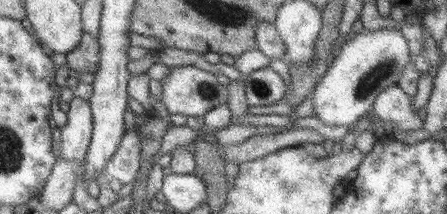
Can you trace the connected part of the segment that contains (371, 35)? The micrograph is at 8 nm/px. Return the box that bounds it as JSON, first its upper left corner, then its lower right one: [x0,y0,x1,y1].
[309,29,408,126]

